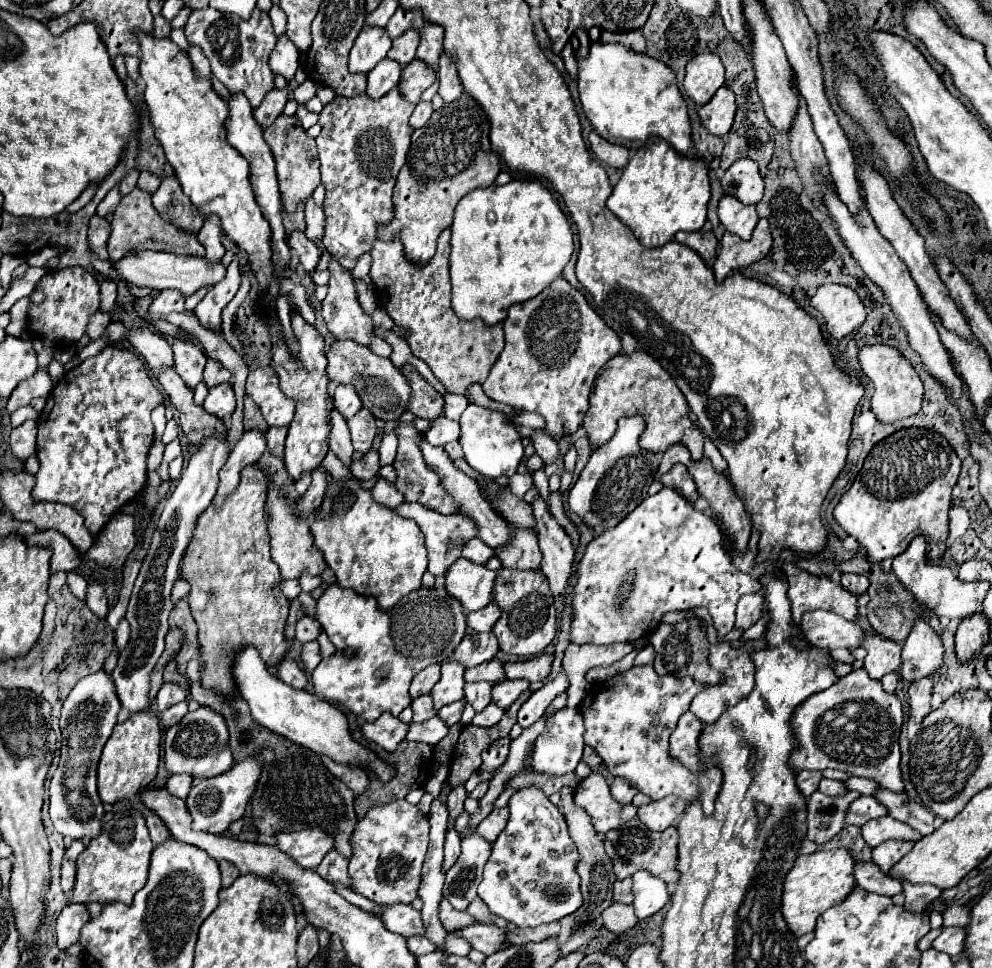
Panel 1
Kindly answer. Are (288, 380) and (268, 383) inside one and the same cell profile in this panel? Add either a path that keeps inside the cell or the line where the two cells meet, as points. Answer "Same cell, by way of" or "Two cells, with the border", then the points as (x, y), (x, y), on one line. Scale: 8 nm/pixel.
Two cells, with the border (271, 367), (279, 378), (281, 391), (295, 402), (293, 421), (288, 426)

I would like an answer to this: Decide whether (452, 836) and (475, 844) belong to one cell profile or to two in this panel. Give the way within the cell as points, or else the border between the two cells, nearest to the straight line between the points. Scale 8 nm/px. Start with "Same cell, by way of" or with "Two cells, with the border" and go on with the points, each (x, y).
Two cells, with the border (446, 872), (449, 871), (449, 869), (451, 869), (453, 865), (455, 865), (457, 859), (459, 858), (459, 855), (461, 854), (462, 838)

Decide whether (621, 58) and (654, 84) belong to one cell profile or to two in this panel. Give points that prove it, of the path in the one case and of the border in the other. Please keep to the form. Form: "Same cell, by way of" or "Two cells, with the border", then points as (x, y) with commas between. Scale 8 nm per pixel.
Same cell, by way of (638, 70)

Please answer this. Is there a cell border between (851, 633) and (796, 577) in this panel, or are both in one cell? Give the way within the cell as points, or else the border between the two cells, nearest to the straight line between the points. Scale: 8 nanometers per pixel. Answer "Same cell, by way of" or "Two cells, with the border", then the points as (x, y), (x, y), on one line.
Two cells, with the border (799, 626), (805, 613), (816, 610), (832, 611), (844, 617), (847, 621), (859, 621)

